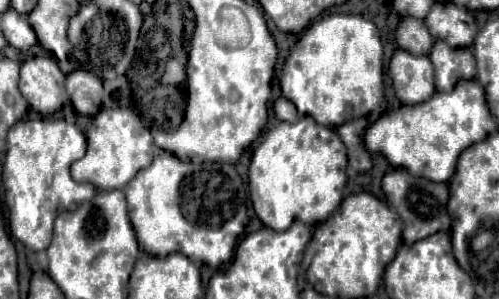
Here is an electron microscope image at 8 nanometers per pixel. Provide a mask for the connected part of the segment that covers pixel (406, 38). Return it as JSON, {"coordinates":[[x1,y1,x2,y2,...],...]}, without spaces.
{"coordinates":[[403,18,395,32,395,40,401,50,409,50,411,54,429,54,433,46,433,38,419,18]]}

